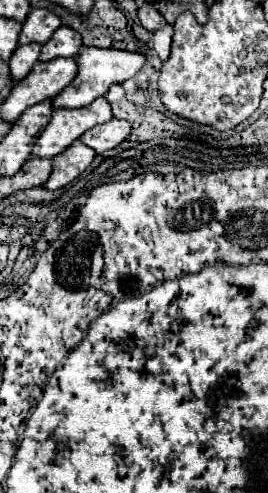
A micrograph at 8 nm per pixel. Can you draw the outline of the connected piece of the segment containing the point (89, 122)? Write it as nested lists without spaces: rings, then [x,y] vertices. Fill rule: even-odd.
[[[104,97],[76,111],[54,111],[48,125],[40,133],[36,145],[32,147],[30,157],[52,159],[66,147],[70,147],[70,143],[74,143],[82,133],[110,119],[112,119],[112,107],[108,107],[108,101],[104,101]]]

